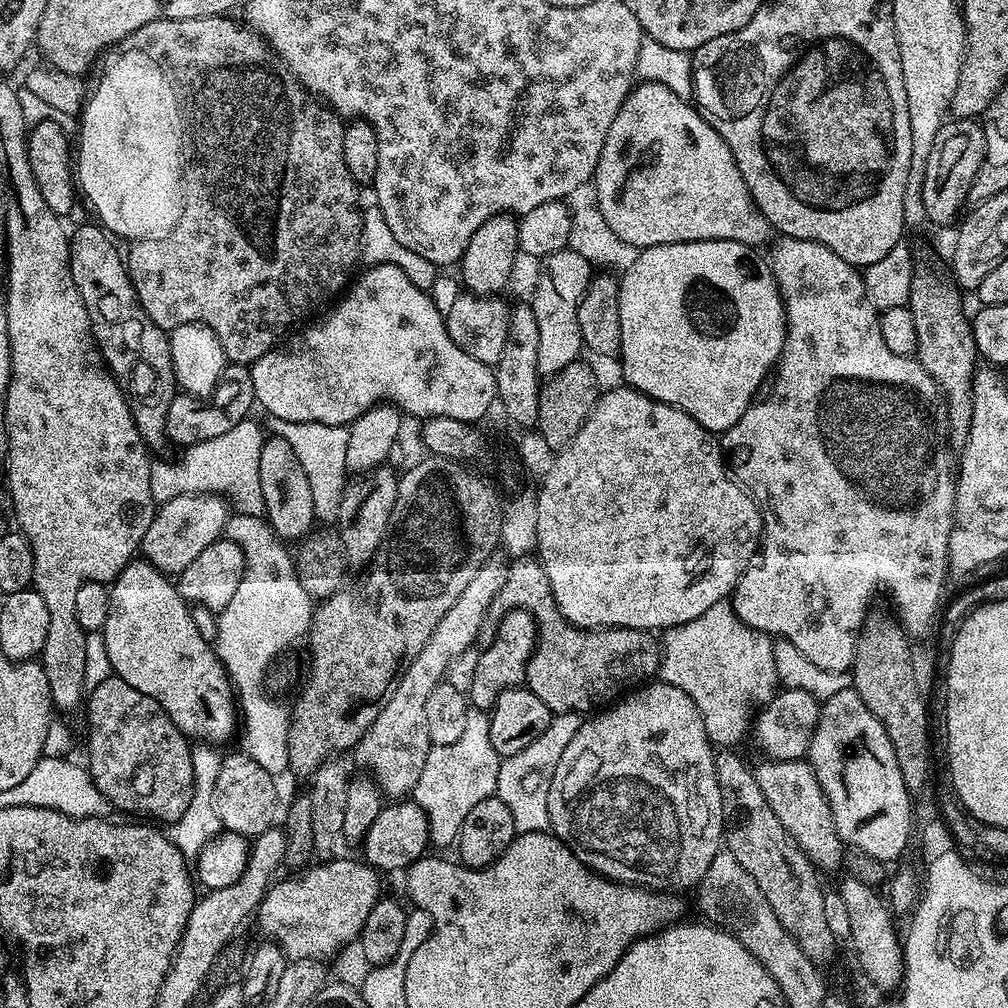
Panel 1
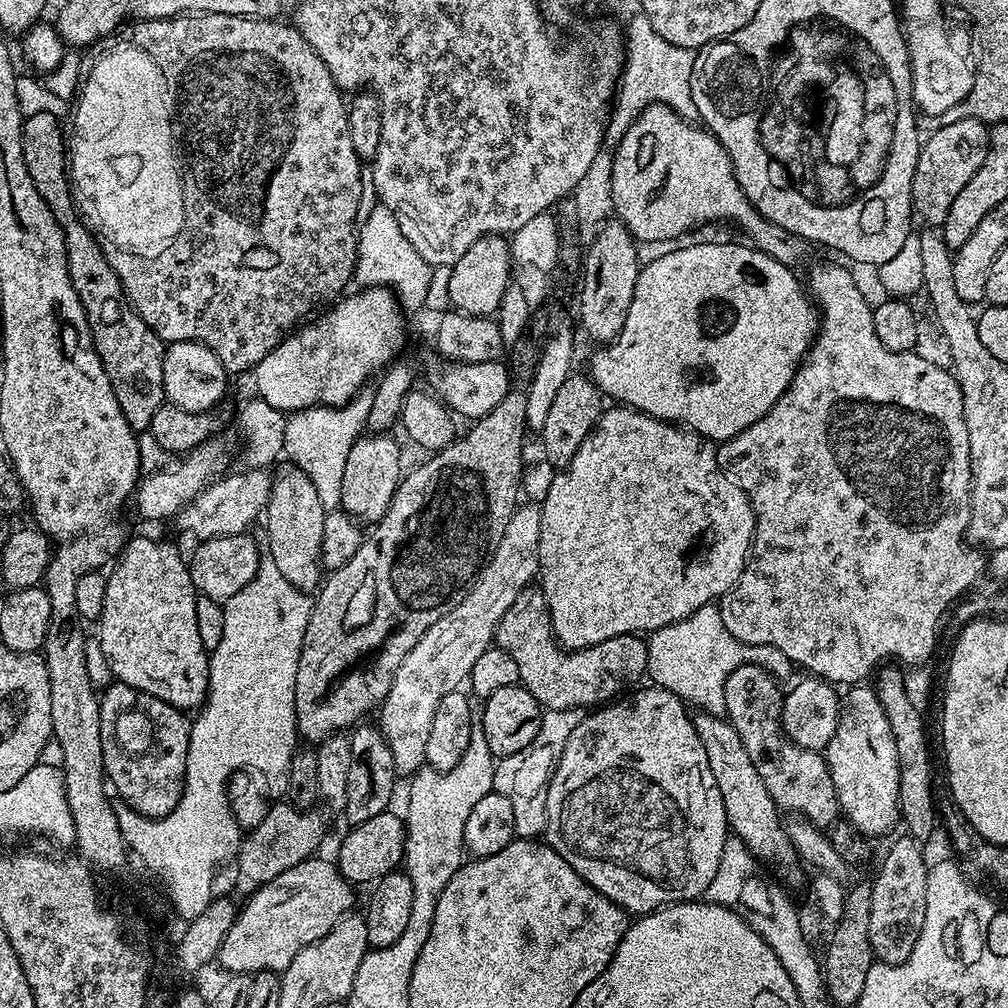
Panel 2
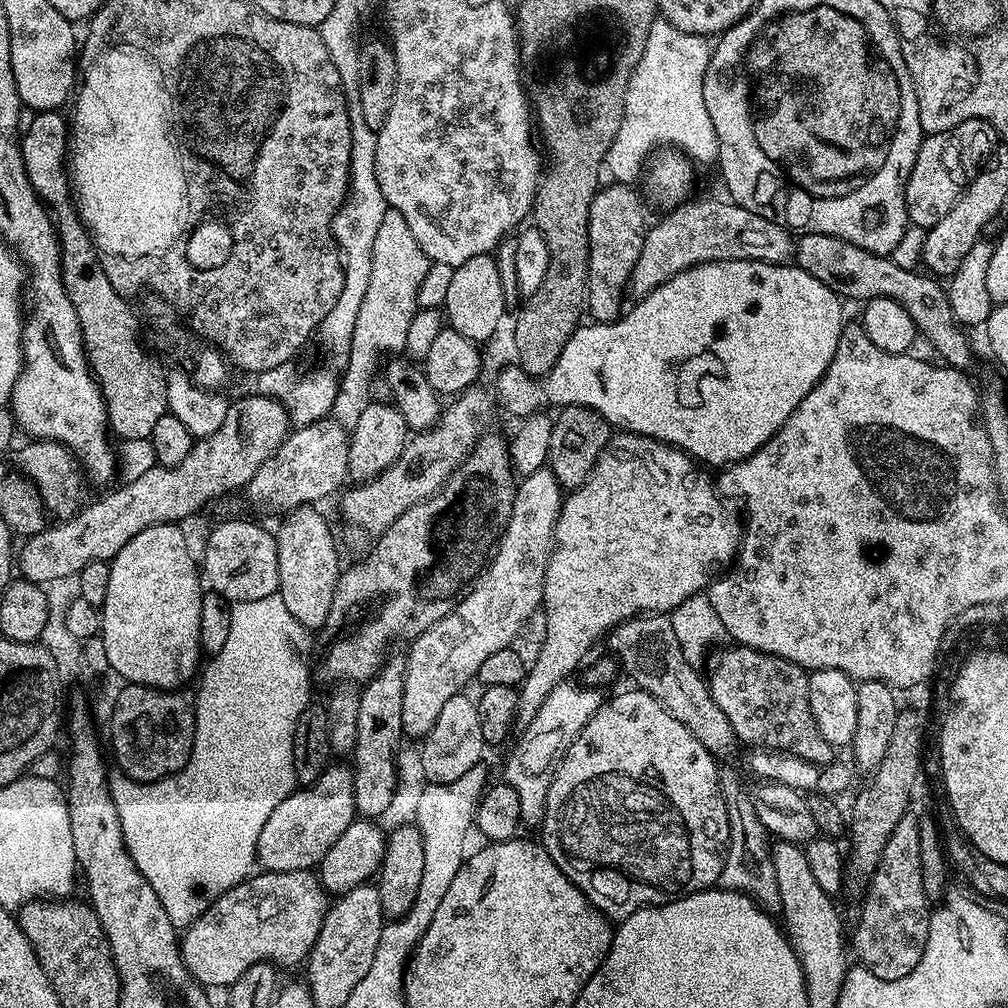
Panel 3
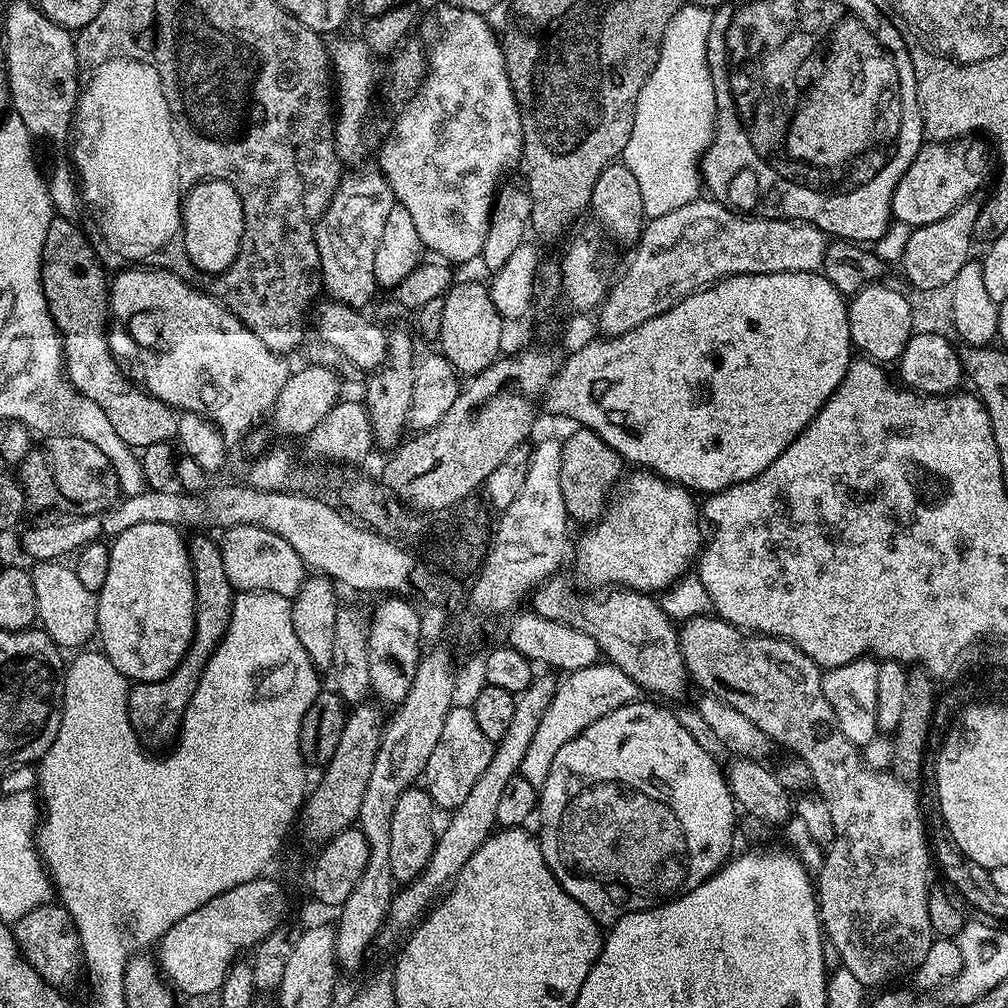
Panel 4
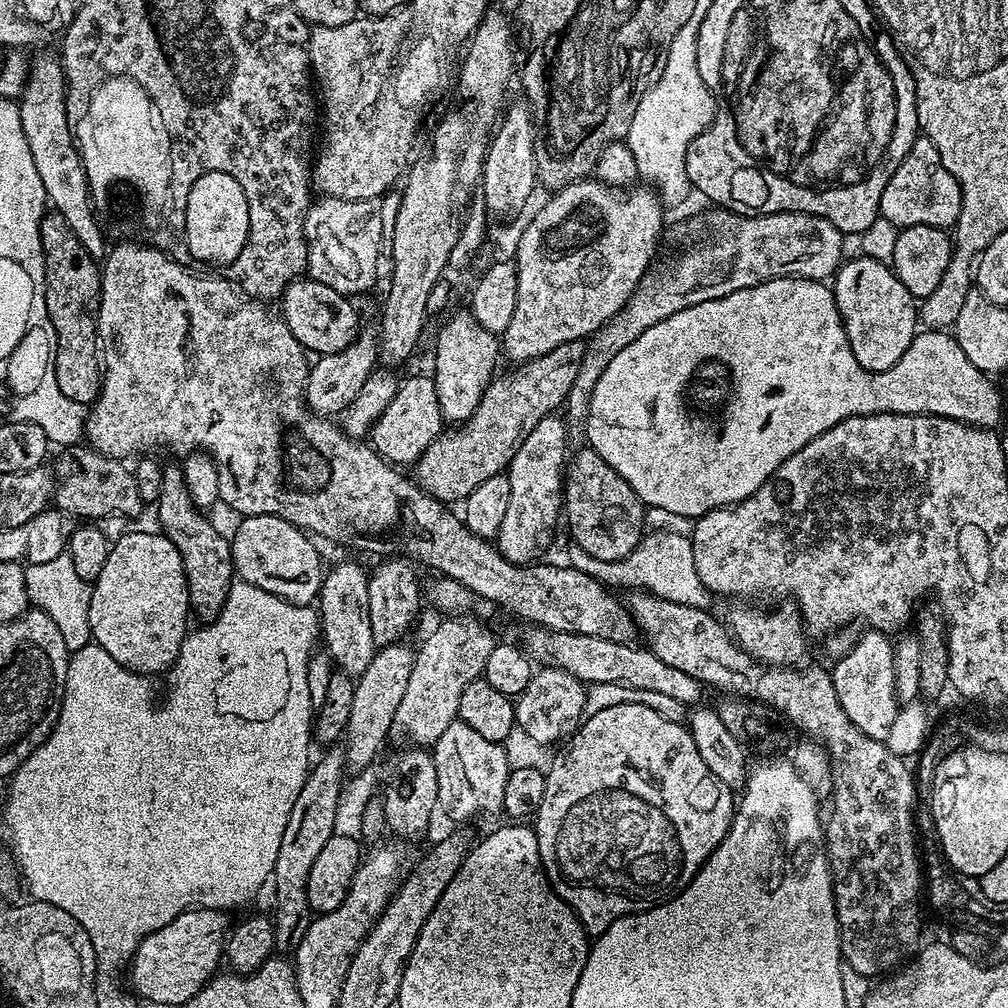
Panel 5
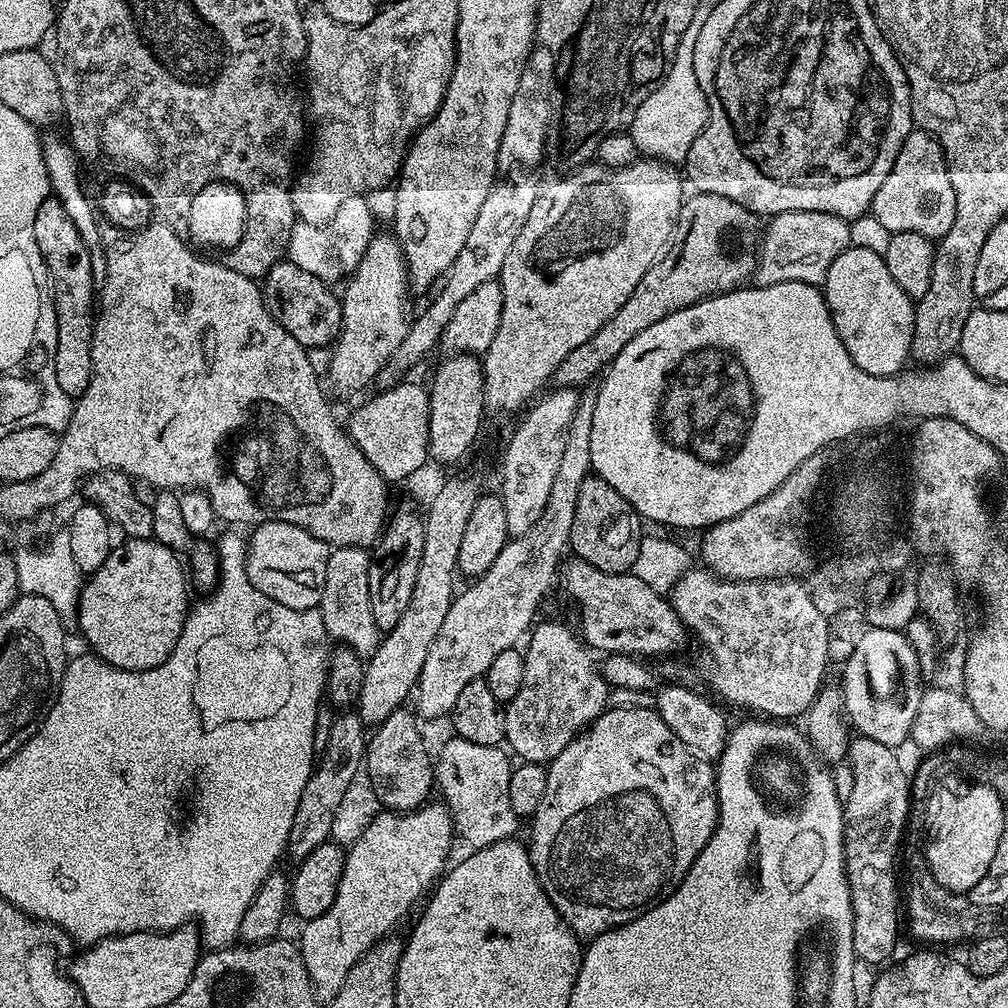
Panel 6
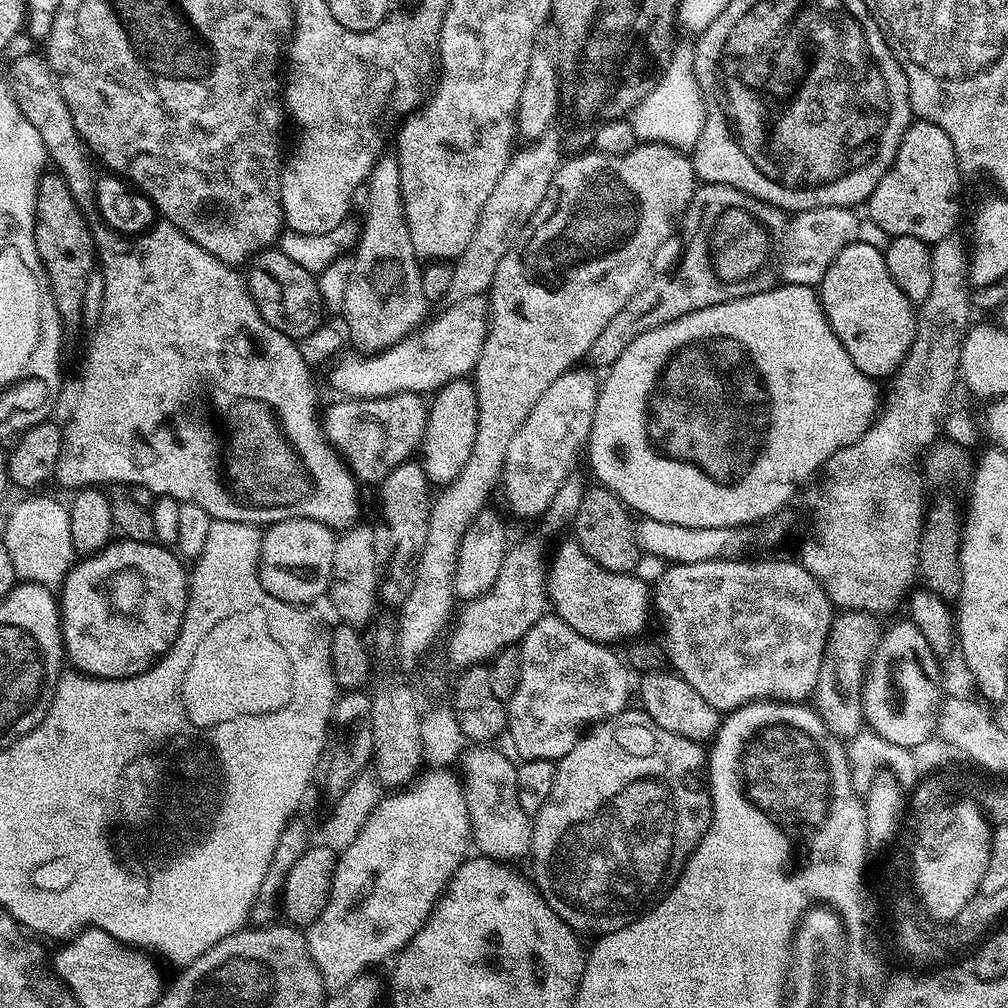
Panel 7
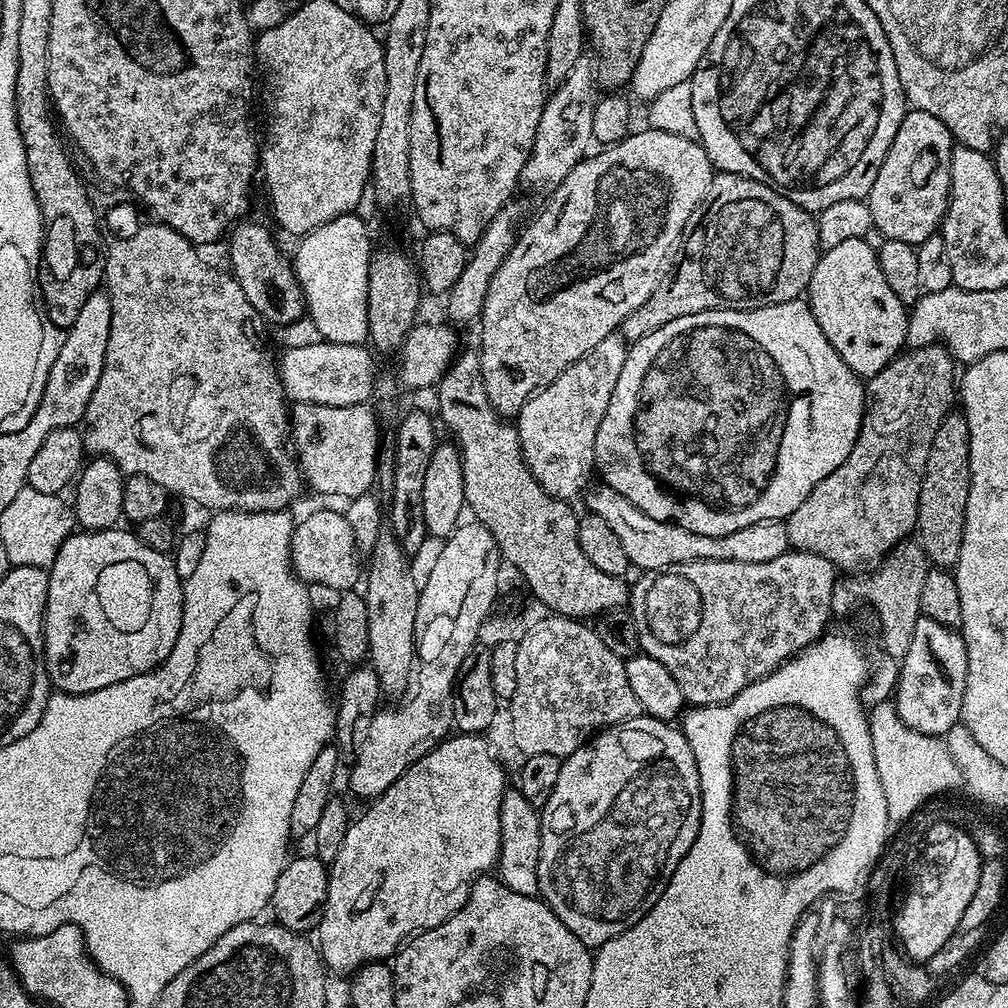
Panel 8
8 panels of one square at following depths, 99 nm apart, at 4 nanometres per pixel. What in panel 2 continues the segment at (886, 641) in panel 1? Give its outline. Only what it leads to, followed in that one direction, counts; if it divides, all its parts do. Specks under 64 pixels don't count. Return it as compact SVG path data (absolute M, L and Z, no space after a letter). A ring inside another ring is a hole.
M884 666L875 673L874 689L878 702L882 702L882 710L886 710L886 718L894 734L894 746L898 750L900 820L908 827L905 829L913 839L923 842L938 824L938 800L932 797L932 752L928 749L928 732L920 717L921 709L907 693L905 673L899 667L888 667L896 666Z

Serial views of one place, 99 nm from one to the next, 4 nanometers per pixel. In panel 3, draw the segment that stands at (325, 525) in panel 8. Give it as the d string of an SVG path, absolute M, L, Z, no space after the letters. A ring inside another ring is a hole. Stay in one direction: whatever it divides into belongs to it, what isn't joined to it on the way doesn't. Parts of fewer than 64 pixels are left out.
M228 520L220 524L208 536L204 544L204 560L202 556L202 576L207 587L224 600L232 604L245 604L246 602L258 602L258 598L275 596L280 590L280 578L278 572L278 546L276 537L270 531L267 532L260 524L251 524L248 520Z

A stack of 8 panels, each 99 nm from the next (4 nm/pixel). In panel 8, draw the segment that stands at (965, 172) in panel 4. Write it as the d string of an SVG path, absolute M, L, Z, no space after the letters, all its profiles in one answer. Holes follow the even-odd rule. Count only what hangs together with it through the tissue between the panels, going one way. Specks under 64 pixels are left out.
M905 111L898 126L898 134L894 134L894 142L890 142L890 150L882 162L882 170L878 170L878 178L874 178L874 186L866 197L872 227L877 228L884 235L884 239L921 246L931 236L935 237L939 233L948 209L948 195L952 192L950 166L953 147L950 130L946 130L946 126L942 126L942 122L934 118L934 114Z

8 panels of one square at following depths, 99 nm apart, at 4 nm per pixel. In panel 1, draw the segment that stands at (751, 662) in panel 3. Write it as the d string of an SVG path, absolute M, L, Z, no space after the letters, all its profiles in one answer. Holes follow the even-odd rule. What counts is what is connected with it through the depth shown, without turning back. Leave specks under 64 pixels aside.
M762 760L754 768L755 780L775 816L795 846L821 871L840 868L846 853L834 826L833 812L826 802L824 791L804 760Z

